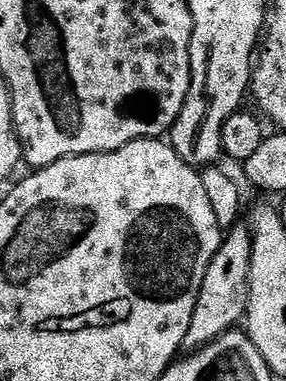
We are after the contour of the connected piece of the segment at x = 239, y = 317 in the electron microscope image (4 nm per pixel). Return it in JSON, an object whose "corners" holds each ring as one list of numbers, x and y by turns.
{"corners":[[236,225,223,238,212,265,204,277,196,309,192,309,192,325,182,342,187,352,193,353,206,347,216,337,235,330,246,318,246,302,250,299,250,262,252,261,252,231,249,226]]}

